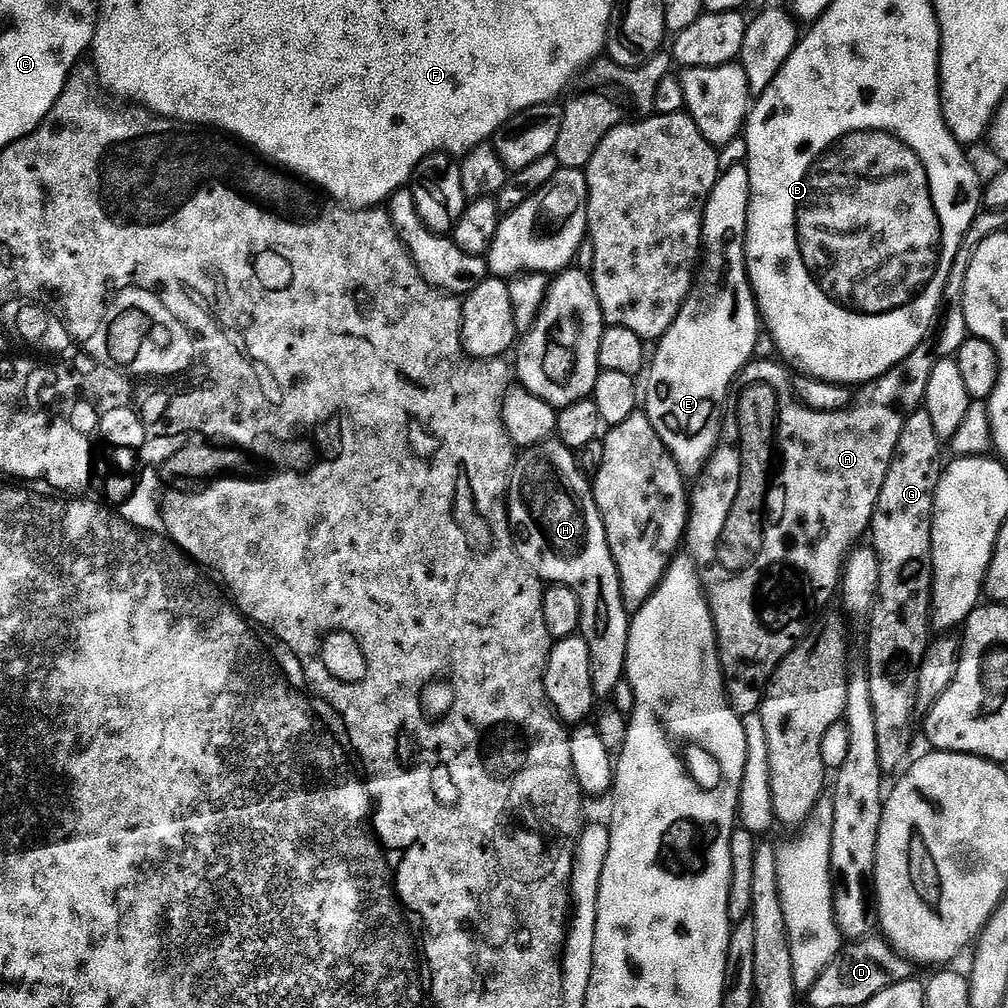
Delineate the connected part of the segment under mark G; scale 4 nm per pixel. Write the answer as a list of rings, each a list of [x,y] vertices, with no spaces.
[[[924,410],[911,412],[905,419],[904,429],[898,438],[896,453],[886,474],[886,482],[882,482],[882,490],[878,494],[878,502],[870,525],[870,537],[872,536],[870,544],[880,563],[880,577],[876,582],[875,600],[870,608],[872,621],[868,624],[866,675],[876,719],[880,763],[884,766],[899,762],[900,750],[906,739],[906,734],[899,730],[898,723],[904,718],[904,710],[900,701],[901,679],[909,671],[907,668],[911,664],[911,668],[920,664],[930,645],[928,625],[932,588],[932,511],[936,501],[936,483],[940,481],[942,471],[940,449],[942,449],[942,443],[934,432],[930,414]]]

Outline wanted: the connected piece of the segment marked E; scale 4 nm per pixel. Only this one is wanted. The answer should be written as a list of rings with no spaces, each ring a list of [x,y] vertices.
[[[693,283],[688,299],[676,315],[670,330],[655,345],[656,357],[651,357],[646,368],[648,381],[642,384],[642,408],[654,426],[658,438],[672,453],[677,464],[700,466],[713,455],[717,447],[716,436],[708,427],[716,416],[716,407],[724,400],[728,386],[737,379],[741,369],[747,367],[756,352],[756,343],[762,336],[762,317],[756,307],[752,283],[744,286],[698,286]]]

